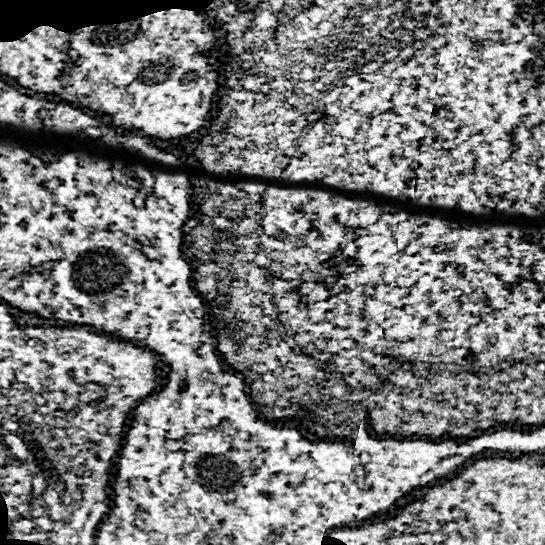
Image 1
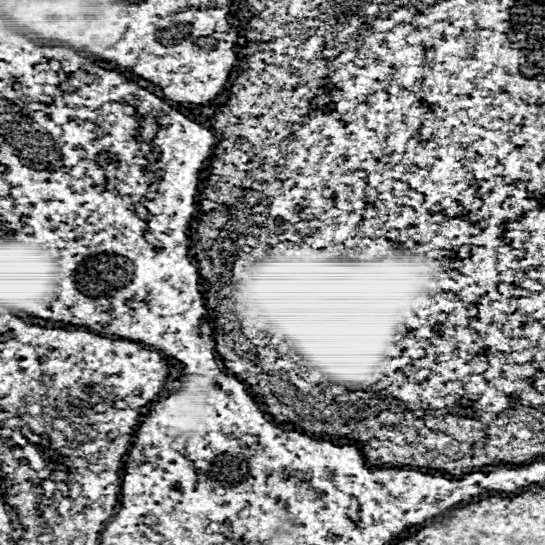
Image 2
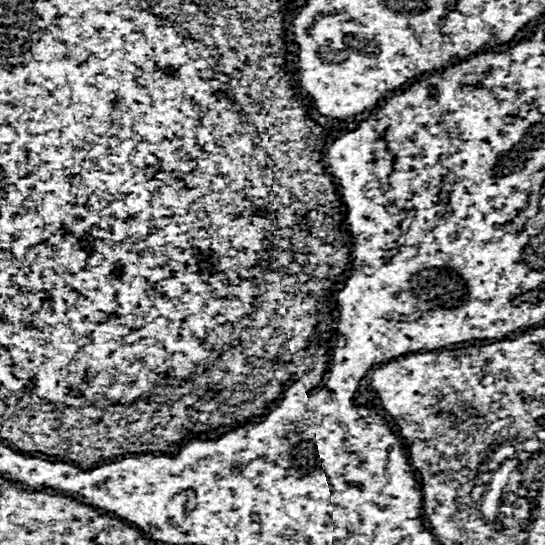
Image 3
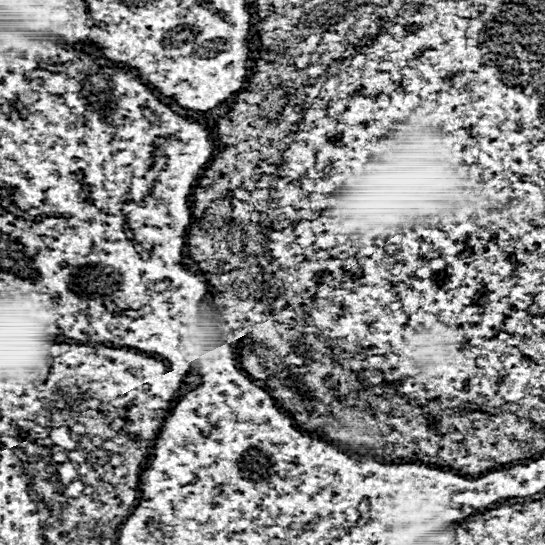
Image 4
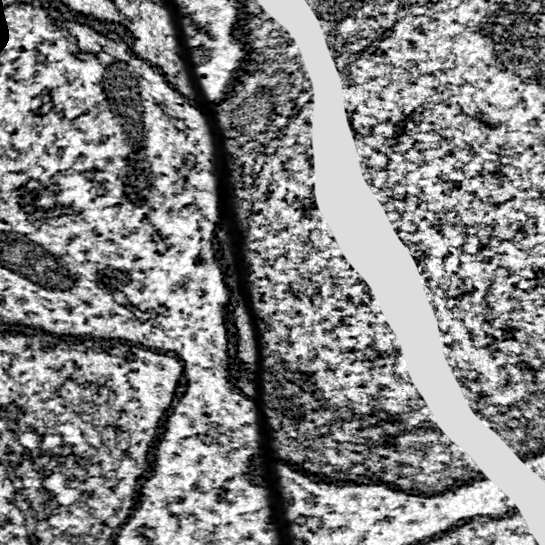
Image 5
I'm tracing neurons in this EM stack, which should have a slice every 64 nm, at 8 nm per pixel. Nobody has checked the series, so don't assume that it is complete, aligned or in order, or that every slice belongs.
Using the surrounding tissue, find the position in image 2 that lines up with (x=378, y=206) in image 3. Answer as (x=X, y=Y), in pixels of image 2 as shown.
(x=167, y=193)

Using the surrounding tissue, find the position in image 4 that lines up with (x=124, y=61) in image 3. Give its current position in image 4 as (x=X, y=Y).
(x=406, y=80)

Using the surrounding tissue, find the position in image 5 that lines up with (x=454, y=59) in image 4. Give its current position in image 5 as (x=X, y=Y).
(x=468, y=49)

